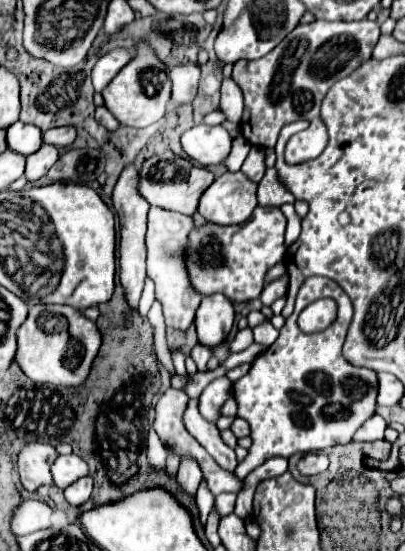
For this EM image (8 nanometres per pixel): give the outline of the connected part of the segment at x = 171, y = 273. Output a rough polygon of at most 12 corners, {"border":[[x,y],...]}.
{"border":[[148,211],[148,275],[166,325],[188,331],[202,297],[184,269],[194,223]]}

